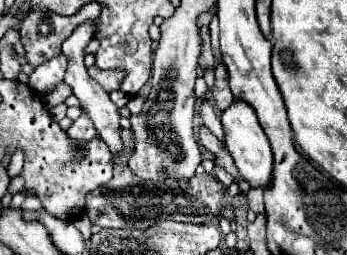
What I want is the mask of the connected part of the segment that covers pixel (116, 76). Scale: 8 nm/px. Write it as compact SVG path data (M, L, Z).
M91 67L89 69L89 75L107 91L107 93L111 93L111 91L117 91L119 87L121 87L121 83L123 83L123 79L125 79L125 73L121 73L121 69L113 69L113 71L103 71L103 69L99 69L99 67Z

